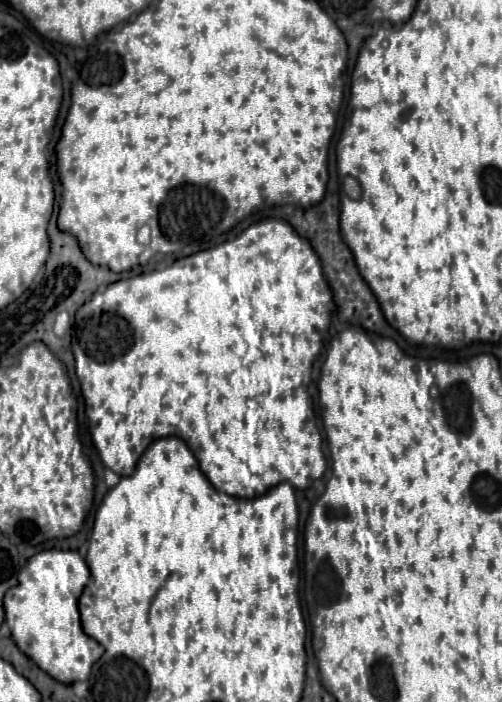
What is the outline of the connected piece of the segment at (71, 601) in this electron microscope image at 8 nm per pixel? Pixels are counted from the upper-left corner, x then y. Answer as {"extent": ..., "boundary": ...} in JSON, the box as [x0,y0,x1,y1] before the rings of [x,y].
{"extent":[4,549,104,683],"boundary":[[[48,549],[32,555],[18,573],[18,585],[10,587],[4,597],[6,623],[18,649],[60,683],[84,681],[92,665],[104,653],[96,639],[88,637],[80,625],[78,595],[88,583],[90,571],[78,551]]]}

